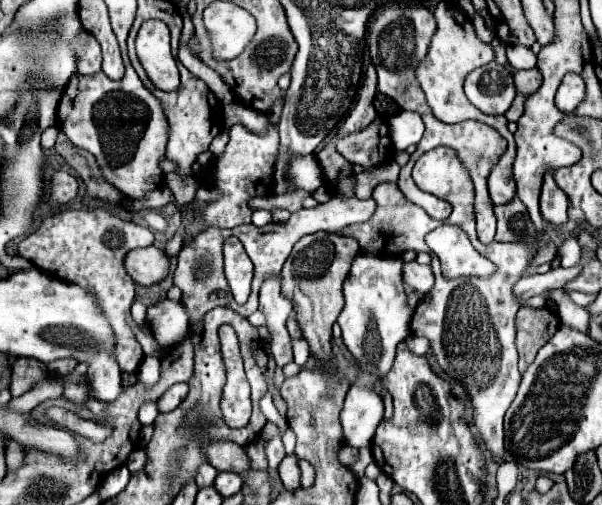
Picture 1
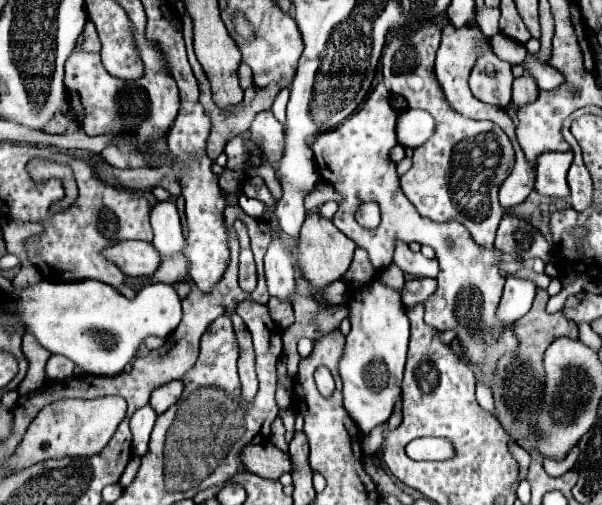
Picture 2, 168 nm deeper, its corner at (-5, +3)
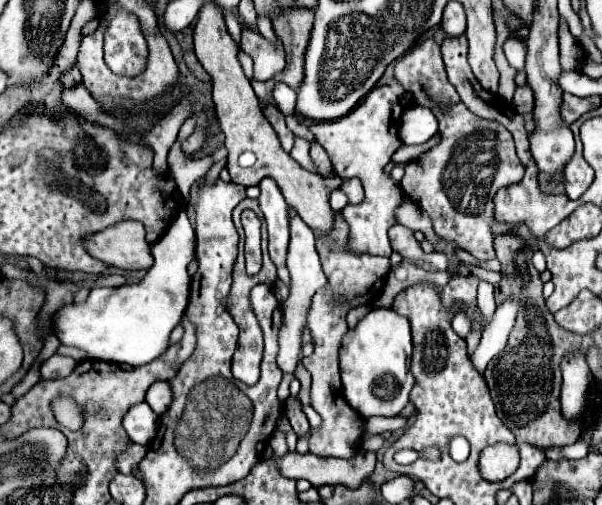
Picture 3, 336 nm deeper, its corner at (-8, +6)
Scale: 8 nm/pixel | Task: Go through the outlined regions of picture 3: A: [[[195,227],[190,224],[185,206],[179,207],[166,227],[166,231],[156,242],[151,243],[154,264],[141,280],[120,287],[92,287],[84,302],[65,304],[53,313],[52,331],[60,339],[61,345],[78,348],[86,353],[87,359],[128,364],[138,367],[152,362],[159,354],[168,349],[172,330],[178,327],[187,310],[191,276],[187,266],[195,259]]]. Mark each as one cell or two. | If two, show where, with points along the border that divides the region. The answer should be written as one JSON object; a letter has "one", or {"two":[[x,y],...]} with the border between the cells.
{"A":"one"}

